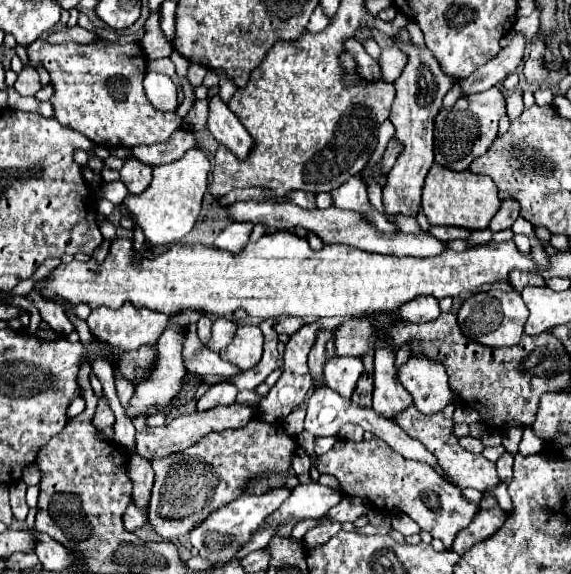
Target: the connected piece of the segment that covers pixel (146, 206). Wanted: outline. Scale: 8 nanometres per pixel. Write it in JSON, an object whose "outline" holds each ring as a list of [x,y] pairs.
{"outline":[[[190,148],[178,162],[170,162],[166,166],[154,168],[152,184],[142,194],[128,196],[124,200],[128,210],[136,216],[138,224],[142,226],[146,240],[150,244],[158,244],[158,246],[172,244],[192,230],[200,214],[202,196],[208,184],[206,182],[208,172],[210,172],[208,156],[198,148]]]}

